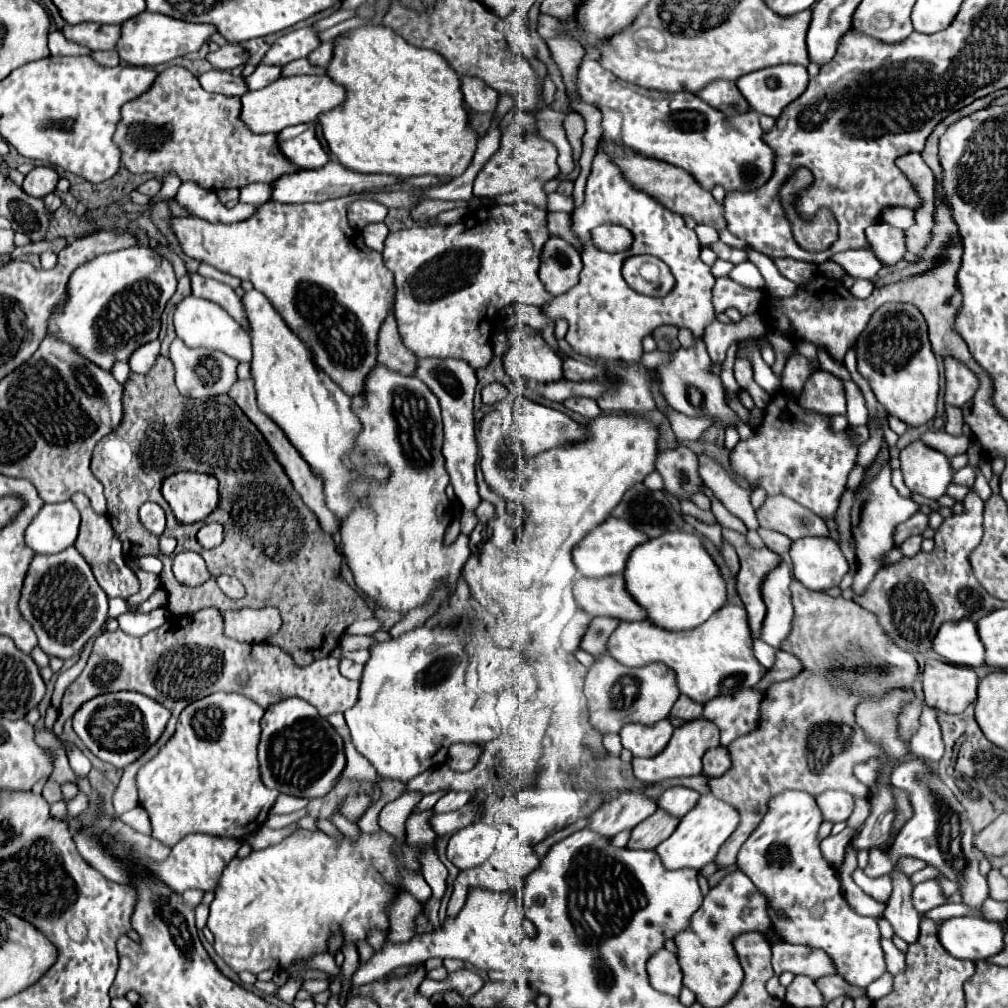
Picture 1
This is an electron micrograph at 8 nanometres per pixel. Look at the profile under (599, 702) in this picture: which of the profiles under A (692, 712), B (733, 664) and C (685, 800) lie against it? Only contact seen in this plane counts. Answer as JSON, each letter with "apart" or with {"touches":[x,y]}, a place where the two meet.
{"A":{"touches":[673,704]},"B":{"touches":[648,664]},"C":"apart"}

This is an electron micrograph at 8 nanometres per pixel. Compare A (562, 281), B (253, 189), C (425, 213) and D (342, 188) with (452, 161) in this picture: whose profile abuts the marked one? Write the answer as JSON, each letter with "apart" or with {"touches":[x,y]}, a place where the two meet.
{"A":"apart","B":"apart","C":"apart","D":{"touches":[369,173]}}

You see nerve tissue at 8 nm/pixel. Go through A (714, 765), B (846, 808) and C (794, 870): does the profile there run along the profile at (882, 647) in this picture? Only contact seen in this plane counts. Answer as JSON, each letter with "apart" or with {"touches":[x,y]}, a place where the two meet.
{"A":{"touches":[728,768]},"B":{"touches":[837,789]},"C":{"touches":[766,812]}}

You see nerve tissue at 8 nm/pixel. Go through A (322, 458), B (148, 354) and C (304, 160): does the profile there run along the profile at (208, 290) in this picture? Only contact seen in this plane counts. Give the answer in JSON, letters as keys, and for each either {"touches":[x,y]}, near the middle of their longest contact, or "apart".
{"A":{"touches":[243,312]},"B":"apart","C":"apart"}

